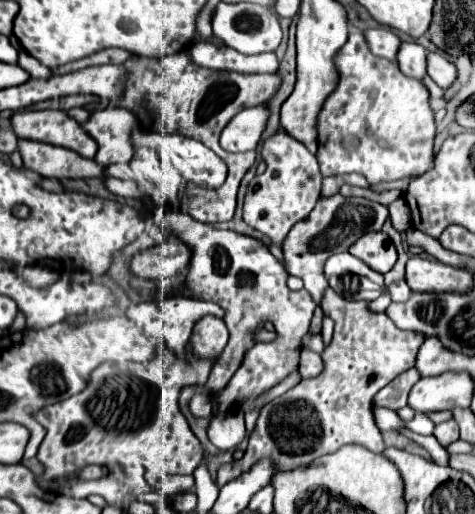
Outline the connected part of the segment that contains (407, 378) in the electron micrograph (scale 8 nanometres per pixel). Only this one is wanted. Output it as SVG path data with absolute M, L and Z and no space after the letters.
M414 368L402 372L396 376L388 386L384 386L376 396L374 396L374 406L386 406L392 410L400 410L406 406L406 398L410 394L410 388L414 386L416 380L420 380L420 372Z

